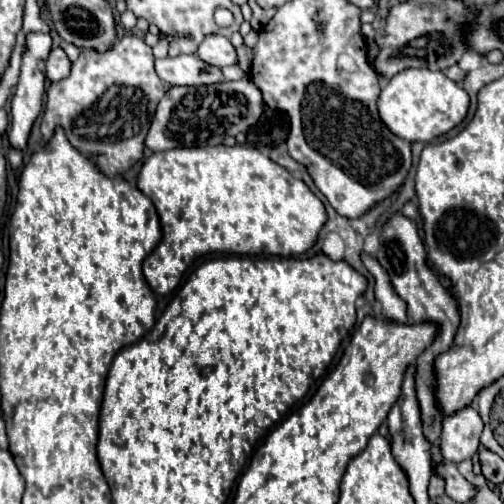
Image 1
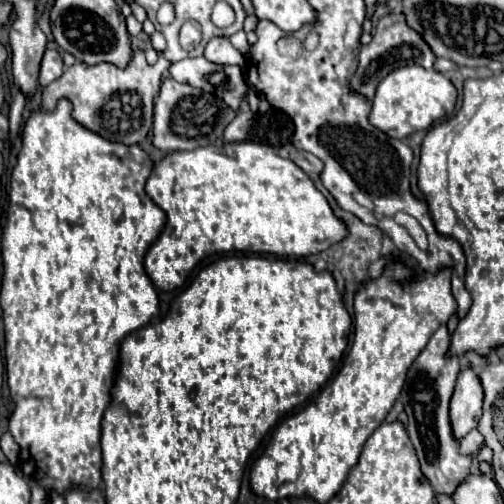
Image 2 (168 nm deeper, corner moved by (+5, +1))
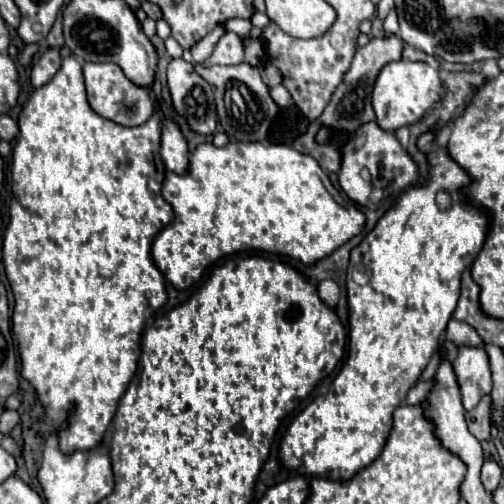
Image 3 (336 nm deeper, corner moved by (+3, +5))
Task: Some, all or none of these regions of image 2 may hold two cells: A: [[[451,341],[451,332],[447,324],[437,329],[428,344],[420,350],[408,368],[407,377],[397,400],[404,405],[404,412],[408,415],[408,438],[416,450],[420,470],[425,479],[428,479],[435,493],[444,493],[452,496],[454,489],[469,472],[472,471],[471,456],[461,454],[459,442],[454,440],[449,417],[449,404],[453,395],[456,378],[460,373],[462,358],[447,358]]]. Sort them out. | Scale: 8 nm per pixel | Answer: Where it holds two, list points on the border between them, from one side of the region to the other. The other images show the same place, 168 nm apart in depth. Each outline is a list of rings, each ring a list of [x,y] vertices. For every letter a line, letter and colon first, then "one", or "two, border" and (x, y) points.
A: one

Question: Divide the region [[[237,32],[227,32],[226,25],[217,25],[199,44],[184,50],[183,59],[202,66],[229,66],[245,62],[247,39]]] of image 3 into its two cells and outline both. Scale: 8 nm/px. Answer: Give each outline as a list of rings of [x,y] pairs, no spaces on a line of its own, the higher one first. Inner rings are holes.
[[[217,25],[215,29],[212,29],[210,34],[200,40],[199,44],[188,50],[184,50],[183,59],[194,64],[202,64],[214,51],[216,44],[218,44],[218,40],[224,35],[225,31],[226,25]]]
[[[227,32],[218,40],[214,51],[203,61],[202,66],[229,66],[245,62],[245,44],[247,39],[237,32]]]

